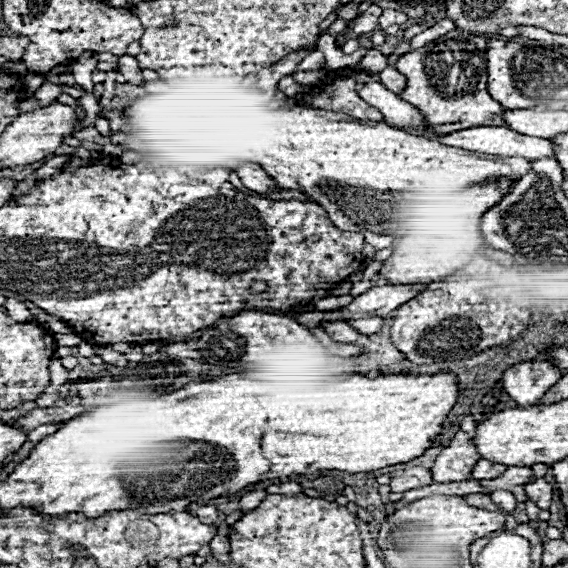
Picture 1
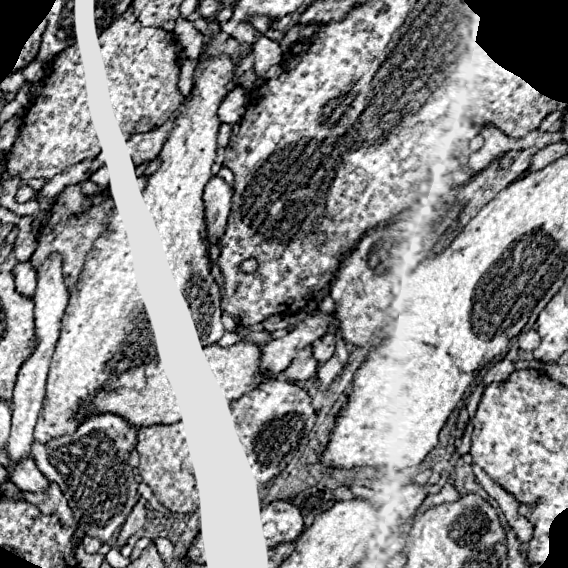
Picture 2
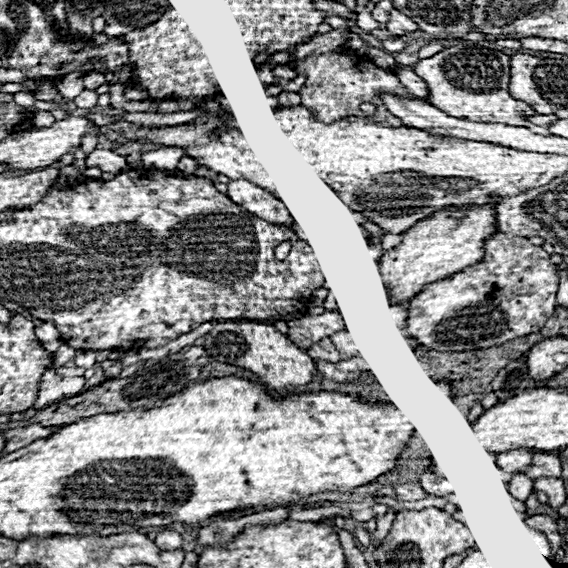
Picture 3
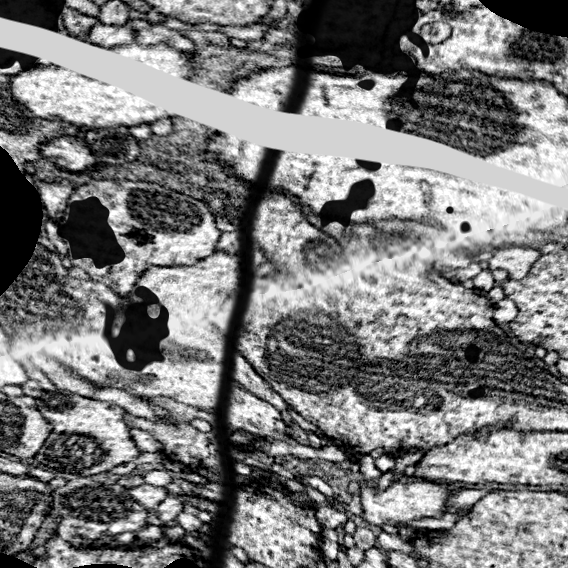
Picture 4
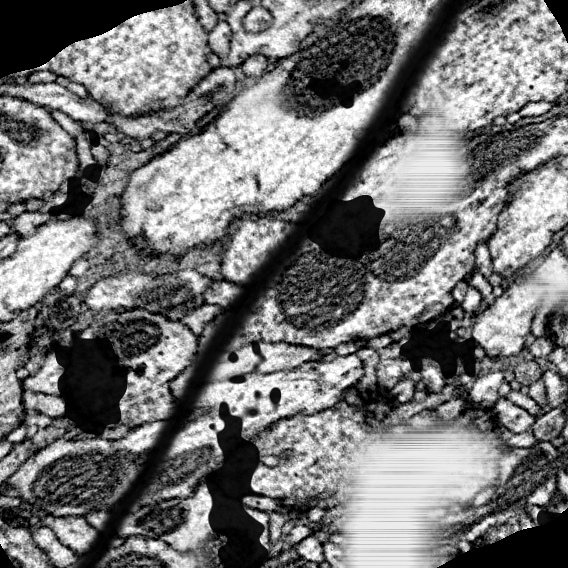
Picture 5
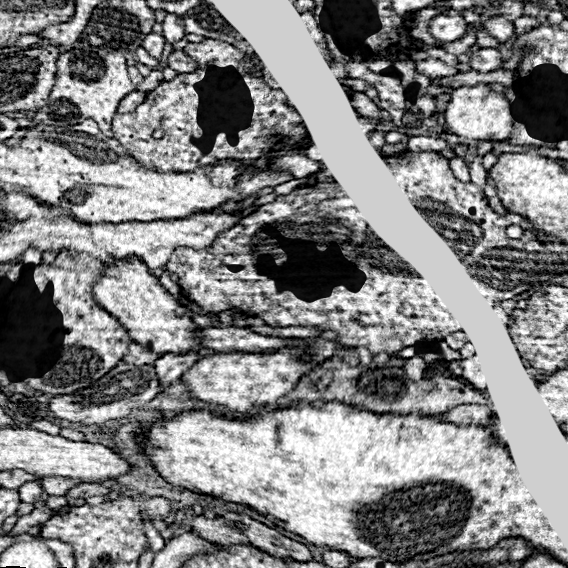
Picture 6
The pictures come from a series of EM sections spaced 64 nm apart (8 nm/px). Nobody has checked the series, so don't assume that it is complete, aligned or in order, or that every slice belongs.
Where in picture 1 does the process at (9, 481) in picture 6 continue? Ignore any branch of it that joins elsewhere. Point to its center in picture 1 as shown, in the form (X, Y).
(483, 470)

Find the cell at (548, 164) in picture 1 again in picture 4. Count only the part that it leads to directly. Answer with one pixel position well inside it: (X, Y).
(24, 287)

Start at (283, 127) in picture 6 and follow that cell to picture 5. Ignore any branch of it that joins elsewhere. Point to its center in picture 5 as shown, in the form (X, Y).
(336, 453)

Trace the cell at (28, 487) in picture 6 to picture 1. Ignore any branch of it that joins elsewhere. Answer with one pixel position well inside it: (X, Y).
(507, 502)

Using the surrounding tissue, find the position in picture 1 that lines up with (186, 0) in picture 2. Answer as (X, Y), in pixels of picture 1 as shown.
(104, 54)

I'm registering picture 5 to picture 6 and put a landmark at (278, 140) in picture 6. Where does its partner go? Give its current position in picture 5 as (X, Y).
(367, 398)

